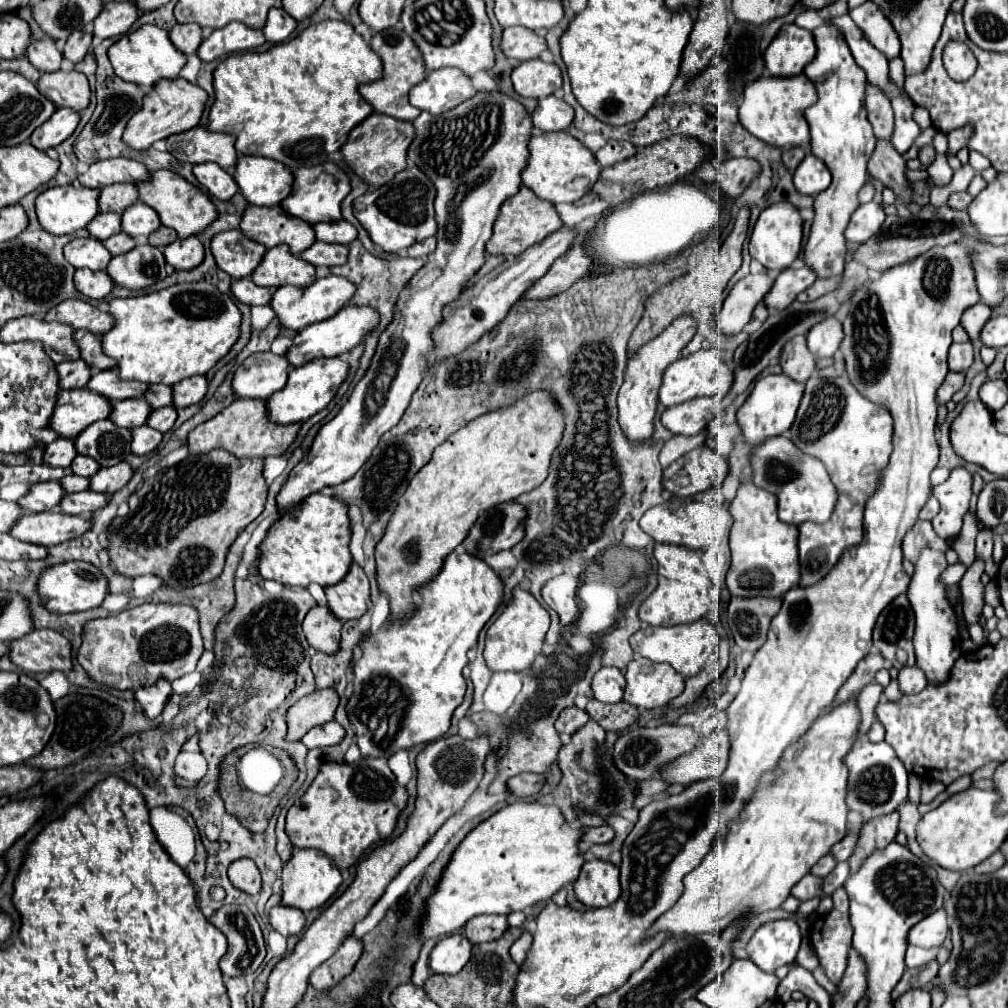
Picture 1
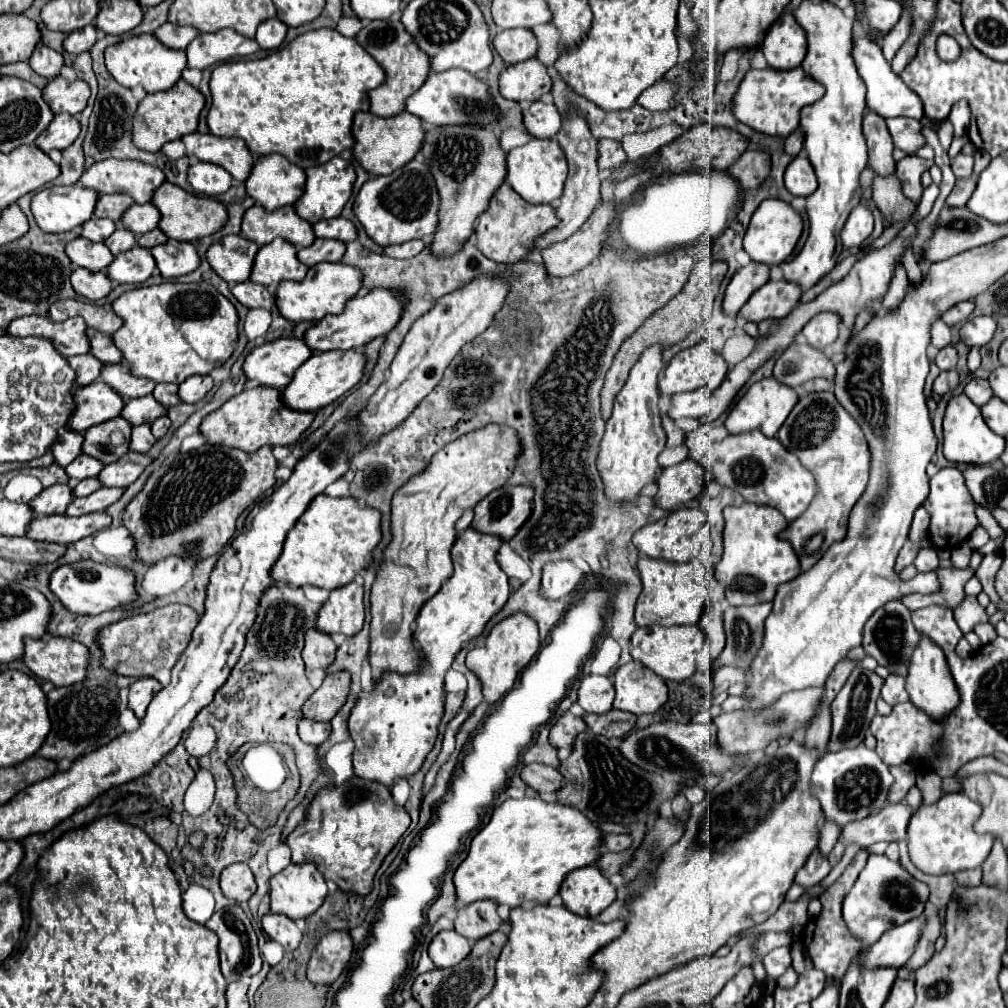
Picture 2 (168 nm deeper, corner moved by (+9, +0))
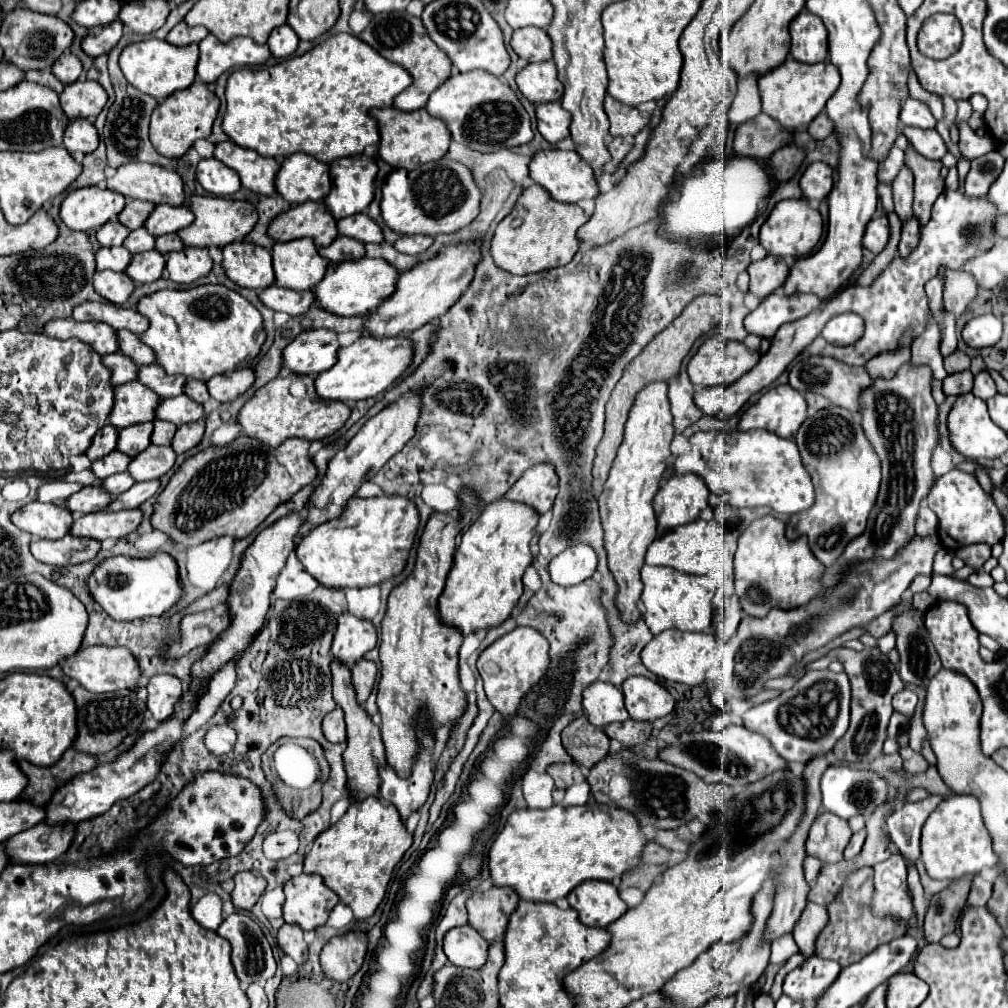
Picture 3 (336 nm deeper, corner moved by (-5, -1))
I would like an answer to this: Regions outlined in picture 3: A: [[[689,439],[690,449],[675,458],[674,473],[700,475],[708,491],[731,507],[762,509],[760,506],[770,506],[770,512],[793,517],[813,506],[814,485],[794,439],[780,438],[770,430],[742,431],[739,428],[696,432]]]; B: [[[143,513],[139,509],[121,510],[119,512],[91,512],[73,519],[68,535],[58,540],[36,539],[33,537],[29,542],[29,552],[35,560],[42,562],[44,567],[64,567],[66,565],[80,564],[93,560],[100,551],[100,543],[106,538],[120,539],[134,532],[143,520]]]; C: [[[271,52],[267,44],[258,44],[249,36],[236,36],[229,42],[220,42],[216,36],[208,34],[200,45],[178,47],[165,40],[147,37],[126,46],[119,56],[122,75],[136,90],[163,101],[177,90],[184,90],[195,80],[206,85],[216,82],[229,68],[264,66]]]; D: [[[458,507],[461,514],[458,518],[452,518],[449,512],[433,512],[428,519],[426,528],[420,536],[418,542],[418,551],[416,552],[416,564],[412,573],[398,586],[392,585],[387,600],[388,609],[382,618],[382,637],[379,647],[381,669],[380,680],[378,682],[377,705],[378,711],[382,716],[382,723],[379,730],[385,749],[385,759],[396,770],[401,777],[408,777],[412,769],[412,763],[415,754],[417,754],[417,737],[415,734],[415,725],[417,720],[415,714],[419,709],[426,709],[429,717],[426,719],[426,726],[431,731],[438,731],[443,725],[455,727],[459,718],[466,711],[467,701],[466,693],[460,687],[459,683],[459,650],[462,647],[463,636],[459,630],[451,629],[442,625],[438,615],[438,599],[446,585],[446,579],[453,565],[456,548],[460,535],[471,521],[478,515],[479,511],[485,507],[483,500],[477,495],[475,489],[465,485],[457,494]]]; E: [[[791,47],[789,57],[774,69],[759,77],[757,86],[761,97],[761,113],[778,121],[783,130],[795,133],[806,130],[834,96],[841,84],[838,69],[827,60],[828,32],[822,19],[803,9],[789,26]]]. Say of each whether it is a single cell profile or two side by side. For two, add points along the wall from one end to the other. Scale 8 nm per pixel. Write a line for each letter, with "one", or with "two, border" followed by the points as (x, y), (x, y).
A: one
B: two, border (68, 535), (92, 537), (100, 542)
C: two, border (199, 45), (196, 65), (196, 76), (198, 79)
D: one
E: two, border (789, 57), (804, 63), (816, 63), (824, 61), (826, 58)

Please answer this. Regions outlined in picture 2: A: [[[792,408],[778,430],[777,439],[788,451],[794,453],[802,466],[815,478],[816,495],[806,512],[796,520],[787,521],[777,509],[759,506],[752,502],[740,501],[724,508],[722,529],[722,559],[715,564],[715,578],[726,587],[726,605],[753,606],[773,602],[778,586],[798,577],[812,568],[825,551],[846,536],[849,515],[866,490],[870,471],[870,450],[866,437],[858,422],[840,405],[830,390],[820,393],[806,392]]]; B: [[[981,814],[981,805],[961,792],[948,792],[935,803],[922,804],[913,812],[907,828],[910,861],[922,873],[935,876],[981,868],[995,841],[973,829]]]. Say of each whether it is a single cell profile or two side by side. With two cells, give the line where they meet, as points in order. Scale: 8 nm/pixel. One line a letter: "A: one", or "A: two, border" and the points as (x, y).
A: two, border (789, 522), (778, 536), (791, 545), (803, 571)
B: one

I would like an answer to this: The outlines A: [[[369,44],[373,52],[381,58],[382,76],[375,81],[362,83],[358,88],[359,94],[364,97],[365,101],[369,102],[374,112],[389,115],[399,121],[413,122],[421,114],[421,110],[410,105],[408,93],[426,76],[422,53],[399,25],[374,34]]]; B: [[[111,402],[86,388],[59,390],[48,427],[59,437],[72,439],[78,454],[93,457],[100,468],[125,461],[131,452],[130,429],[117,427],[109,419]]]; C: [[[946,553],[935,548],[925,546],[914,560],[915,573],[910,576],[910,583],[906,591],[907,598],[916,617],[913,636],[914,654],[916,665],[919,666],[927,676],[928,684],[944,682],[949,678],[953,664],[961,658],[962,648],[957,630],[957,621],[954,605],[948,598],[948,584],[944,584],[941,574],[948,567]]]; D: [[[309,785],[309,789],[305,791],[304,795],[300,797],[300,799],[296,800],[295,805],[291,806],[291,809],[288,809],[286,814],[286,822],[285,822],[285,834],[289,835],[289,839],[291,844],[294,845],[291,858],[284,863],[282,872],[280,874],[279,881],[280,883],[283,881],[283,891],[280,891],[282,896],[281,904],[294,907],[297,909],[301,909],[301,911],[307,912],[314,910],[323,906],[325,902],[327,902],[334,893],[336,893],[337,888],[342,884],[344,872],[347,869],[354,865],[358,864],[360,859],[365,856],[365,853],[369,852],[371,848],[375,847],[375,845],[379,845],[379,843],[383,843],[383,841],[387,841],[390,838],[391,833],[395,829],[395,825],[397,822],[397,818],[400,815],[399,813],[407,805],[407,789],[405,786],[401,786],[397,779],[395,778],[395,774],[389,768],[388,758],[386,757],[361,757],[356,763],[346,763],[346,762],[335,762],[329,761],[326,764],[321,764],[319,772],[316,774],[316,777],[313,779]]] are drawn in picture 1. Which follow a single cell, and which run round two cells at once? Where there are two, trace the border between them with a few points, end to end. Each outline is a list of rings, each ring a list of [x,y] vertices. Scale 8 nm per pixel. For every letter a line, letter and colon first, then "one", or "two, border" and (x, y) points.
A: one
B: two, border (108, 418), (95, 420), (73, 440)
C: one
D: two, border (294, 848), (313, 847), (320, 849), (344, 871)

